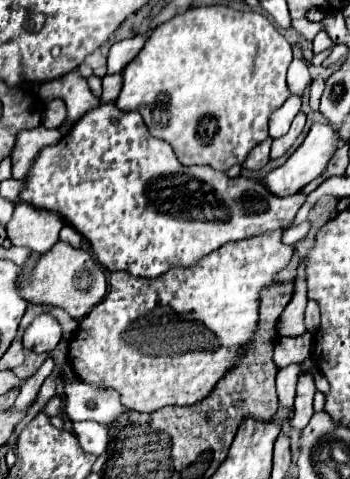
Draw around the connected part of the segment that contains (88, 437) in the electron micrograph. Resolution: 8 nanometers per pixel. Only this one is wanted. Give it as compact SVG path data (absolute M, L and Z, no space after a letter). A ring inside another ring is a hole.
M75 422L73 424L73 434L77 436L81 448L91 454L107 454L111 448L111 434L109 428L97 422Z

